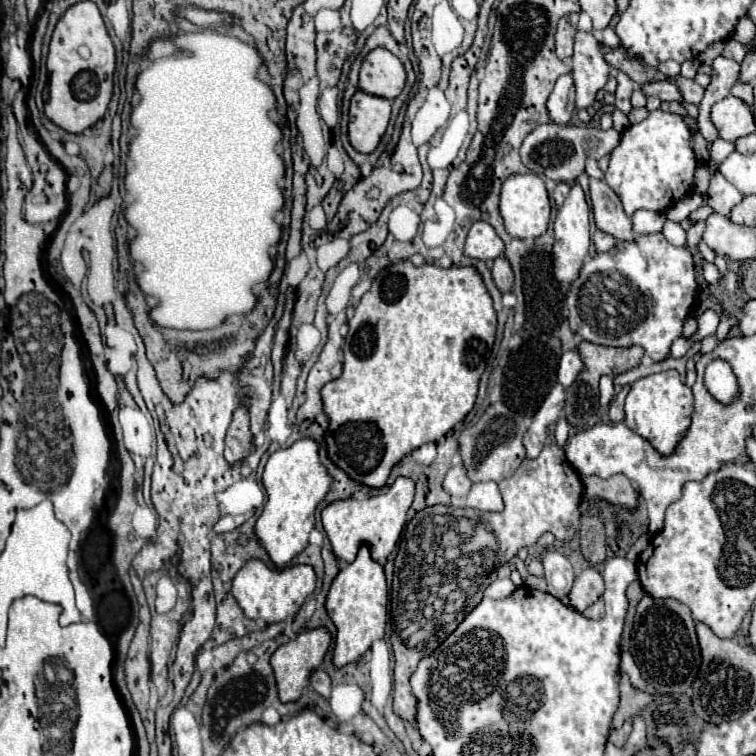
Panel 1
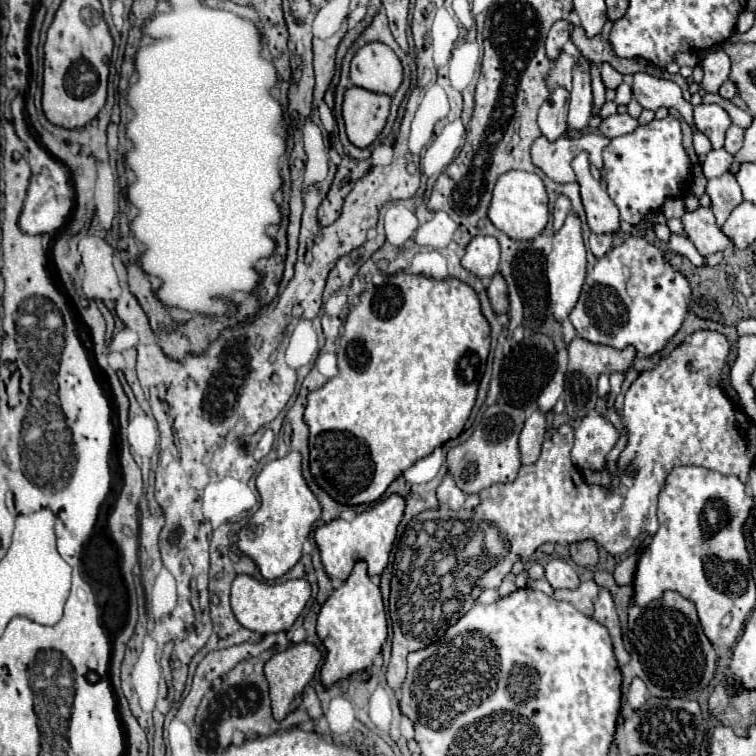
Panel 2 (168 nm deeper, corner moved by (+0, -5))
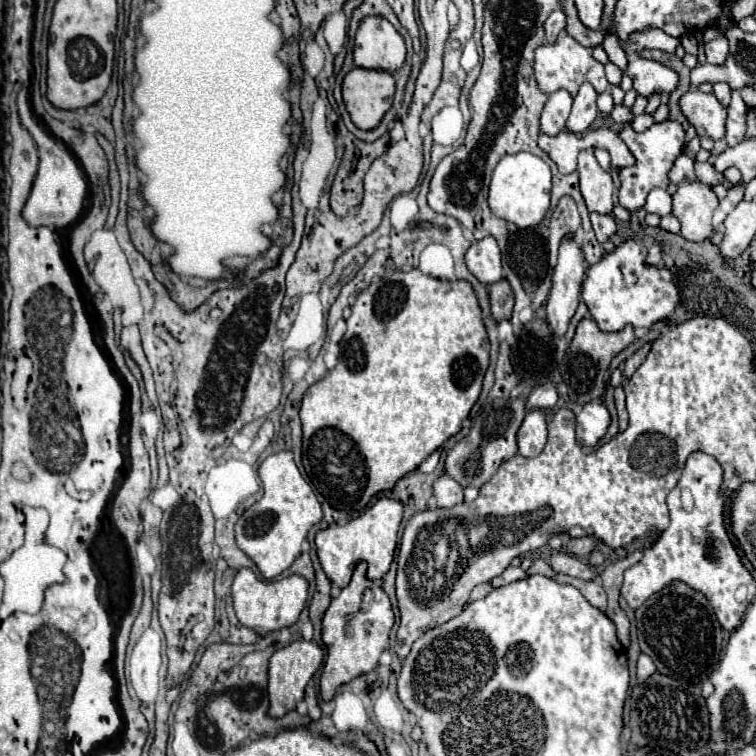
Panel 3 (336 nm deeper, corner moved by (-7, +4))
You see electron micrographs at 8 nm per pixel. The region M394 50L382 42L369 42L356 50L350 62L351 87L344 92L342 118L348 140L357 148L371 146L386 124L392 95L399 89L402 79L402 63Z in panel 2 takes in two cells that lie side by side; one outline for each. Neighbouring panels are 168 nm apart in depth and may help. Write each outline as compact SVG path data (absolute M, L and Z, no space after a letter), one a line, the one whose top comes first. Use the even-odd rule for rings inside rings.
M369 42L356 50L350 62L350 81L360 88L391 96L399 89L402 63L394 50L382 42Z
M351 85L344 92L342 118L348 140L357 148L371 146L386 124L391 96Z

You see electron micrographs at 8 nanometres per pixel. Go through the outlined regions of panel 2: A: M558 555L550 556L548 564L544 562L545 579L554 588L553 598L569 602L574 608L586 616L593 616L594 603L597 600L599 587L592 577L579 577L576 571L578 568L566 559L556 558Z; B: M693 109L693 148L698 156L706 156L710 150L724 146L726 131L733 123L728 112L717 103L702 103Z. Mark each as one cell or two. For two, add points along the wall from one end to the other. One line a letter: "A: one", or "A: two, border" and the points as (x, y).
A: two, border (582, 578), (573, 589), (554, 589)
B: two, border (695, 132), (701, 132), (713, 148)

